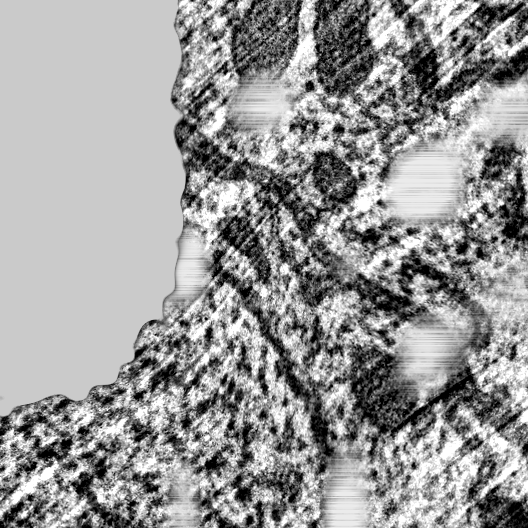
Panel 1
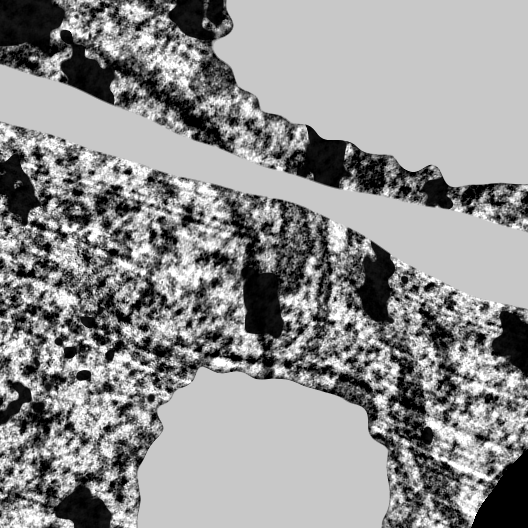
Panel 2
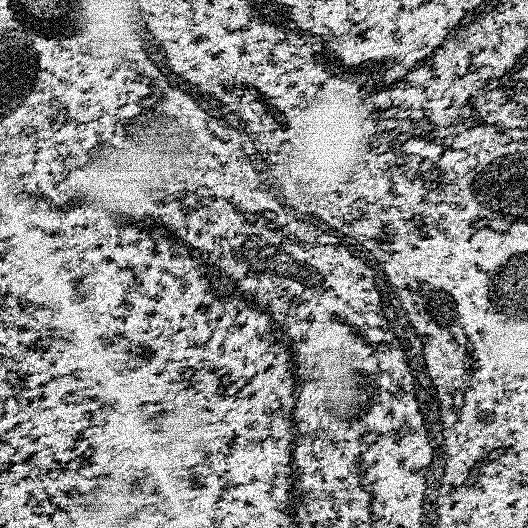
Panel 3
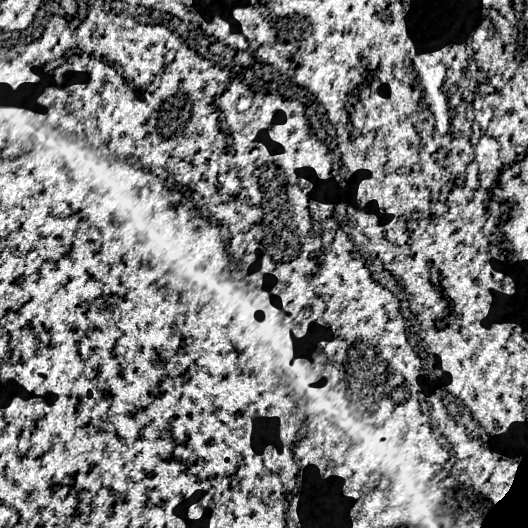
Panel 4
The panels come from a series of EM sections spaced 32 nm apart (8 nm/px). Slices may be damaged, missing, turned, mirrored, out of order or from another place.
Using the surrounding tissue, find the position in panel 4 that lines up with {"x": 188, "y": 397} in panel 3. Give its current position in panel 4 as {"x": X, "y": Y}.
{"x": 146, "y": 285}

